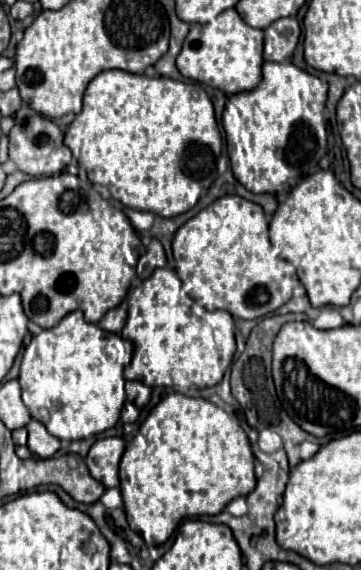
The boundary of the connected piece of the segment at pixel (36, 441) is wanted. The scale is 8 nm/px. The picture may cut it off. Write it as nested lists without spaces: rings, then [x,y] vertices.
[[[32,419],[26,425],[26,429],[28,429],[28,449],[36,457],[48,459],[48,457],[52,457],[60,449],[60,441],[56,437],[52,437],[40,421],[34,421]]]

